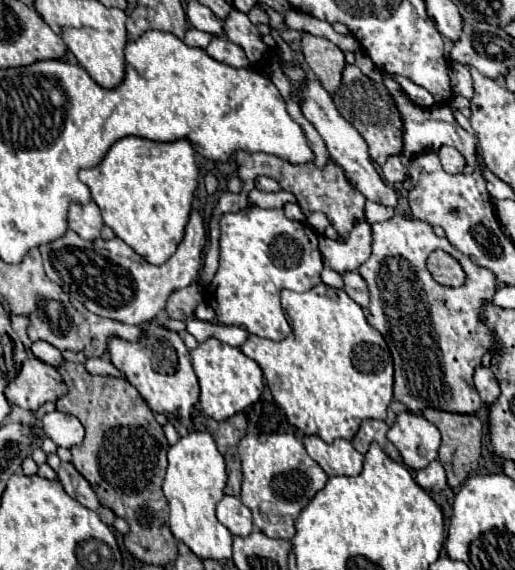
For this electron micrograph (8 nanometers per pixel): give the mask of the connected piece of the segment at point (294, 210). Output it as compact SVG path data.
M286 203L284 205L284 213L286 213L286 217L290 219L290 221L304 221L304 211L302 211L302 207L298 205L298 203Z

